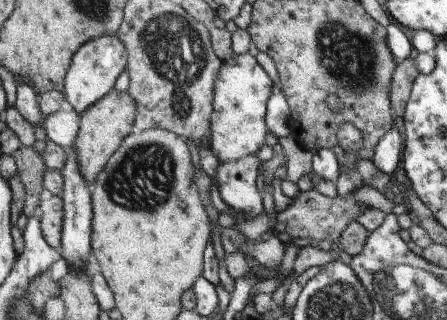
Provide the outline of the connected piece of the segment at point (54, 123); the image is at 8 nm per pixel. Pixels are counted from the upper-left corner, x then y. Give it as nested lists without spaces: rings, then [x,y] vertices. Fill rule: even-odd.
[[[76,111],[47,115],[44,128],[48,139],[70,151],[80,134],[80,116]]]

